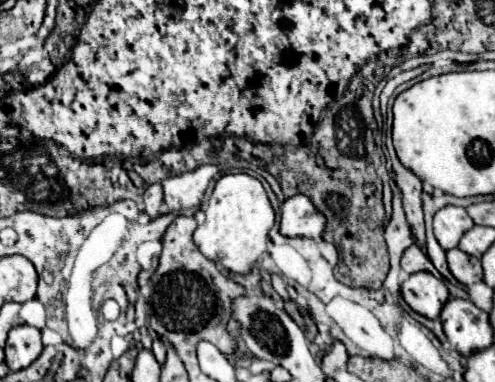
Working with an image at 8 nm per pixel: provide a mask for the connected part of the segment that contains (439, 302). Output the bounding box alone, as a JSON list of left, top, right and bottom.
[400,273,450,319]

